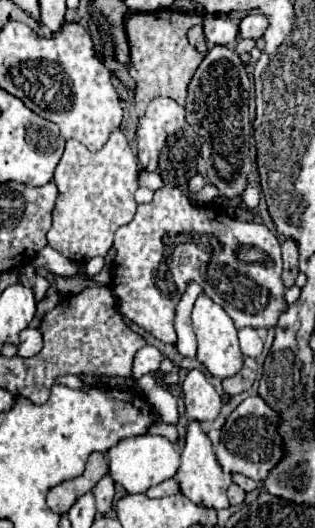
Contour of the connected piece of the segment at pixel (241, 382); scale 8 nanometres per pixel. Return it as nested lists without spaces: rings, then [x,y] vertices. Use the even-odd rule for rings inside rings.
[[[246,358],[244,360],[244,368],[236,376],[222,380],[222,386],[224,386],[224,392],[228,396],[236,396],[240,392],[250,390],[254,380],[256,380],[256,360],[254,358]]]

